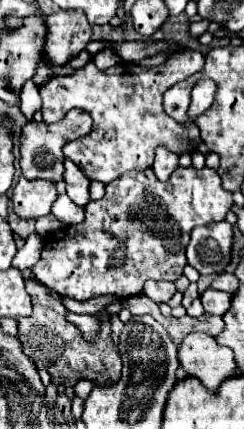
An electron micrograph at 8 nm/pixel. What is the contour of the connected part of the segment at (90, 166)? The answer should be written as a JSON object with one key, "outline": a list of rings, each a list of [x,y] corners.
{"outline":[[[178,51],[164,65],[156,69],[142,69],[138,65],[118,65],[106,71],[96,69],[94,63],[88,63],[84,69],[78,69],[72,77],[56,77],[50,83],[40,87],[42,95],[42,117],[47,123],[59,121],[72,107],[84,109],[94,119],[94,129],[88,137],[72,141],[64,147],[64,155],[74,161],[90,181],[110,183],[124,175],[126,171],[144,171],[152,167],[154,149],[164,145],[176,155],[194,153],[200,139],[200,129],[194,125],[194,117],[186,125],[174,121],[166,115],[162,107],[162,95],[166,89],[184,81],[186,77],[200,71],[204,65],[204,55],[200,51]]]}

